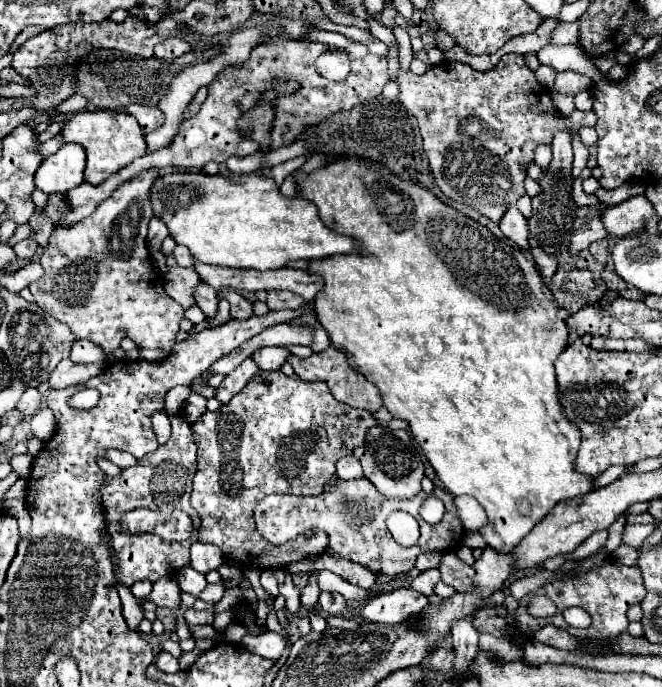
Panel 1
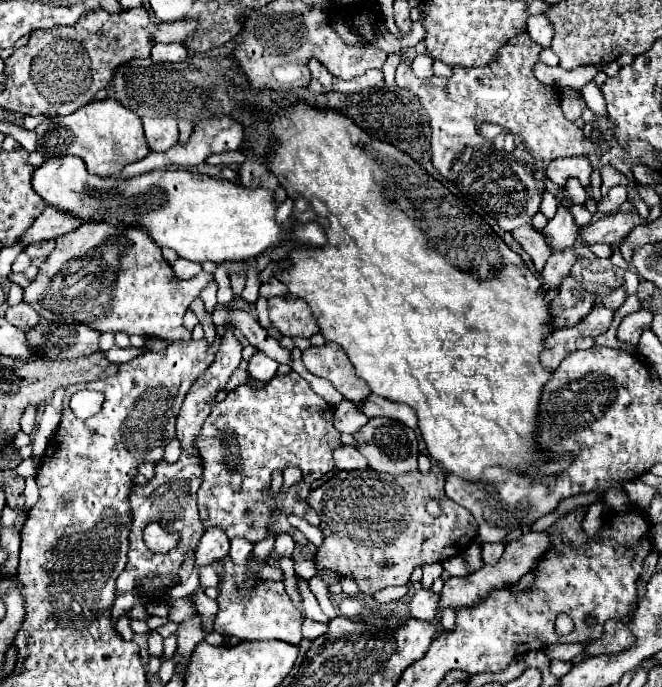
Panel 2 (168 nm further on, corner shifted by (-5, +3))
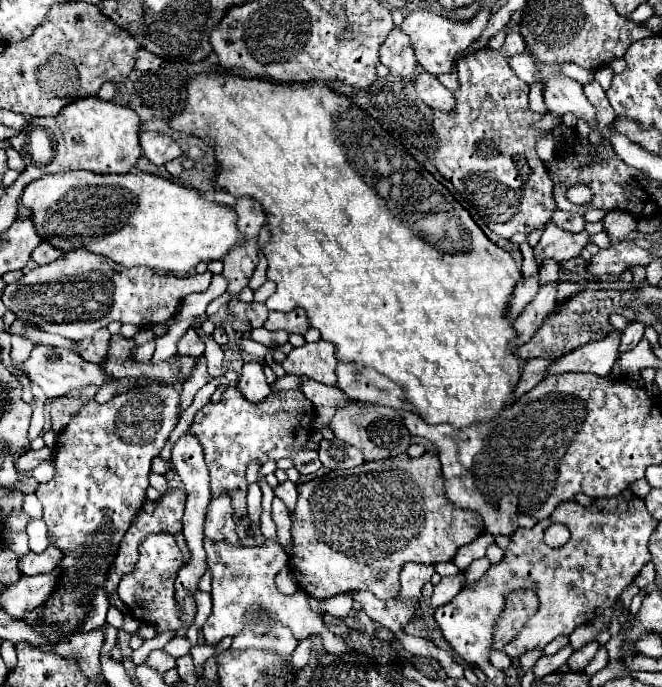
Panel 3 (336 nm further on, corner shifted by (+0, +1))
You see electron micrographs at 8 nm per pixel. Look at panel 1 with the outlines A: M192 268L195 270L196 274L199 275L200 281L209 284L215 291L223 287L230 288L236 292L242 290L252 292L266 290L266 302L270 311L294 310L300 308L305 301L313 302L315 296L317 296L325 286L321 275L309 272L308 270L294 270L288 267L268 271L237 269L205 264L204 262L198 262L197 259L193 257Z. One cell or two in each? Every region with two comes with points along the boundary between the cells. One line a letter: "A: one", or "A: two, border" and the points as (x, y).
A: two, border (267, 291), (269, 289), (284, 289), (300, 295), (305, 300)

